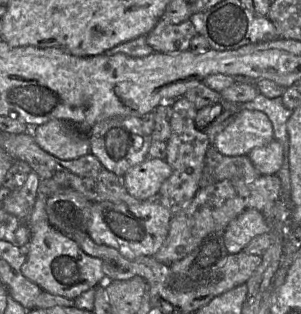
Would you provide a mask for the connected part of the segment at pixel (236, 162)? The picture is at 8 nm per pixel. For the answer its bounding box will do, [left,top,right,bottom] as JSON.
[199,145,261,188]

